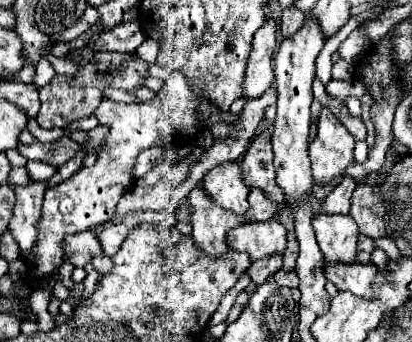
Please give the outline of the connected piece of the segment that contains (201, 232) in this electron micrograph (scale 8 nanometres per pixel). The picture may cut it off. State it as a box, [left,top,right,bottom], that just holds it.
[189,189,243,259]

